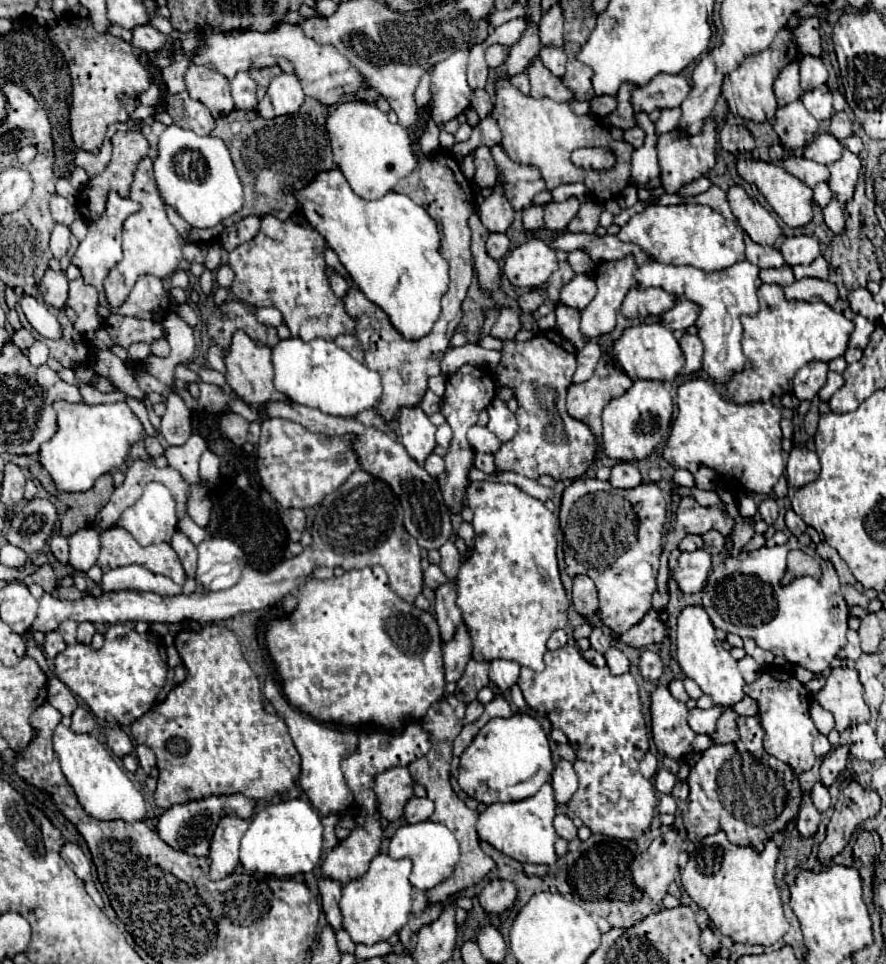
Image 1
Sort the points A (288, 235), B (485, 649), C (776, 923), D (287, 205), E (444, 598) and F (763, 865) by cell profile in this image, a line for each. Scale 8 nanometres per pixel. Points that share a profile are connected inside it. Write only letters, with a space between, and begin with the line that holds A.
A
B
C F
D
E

